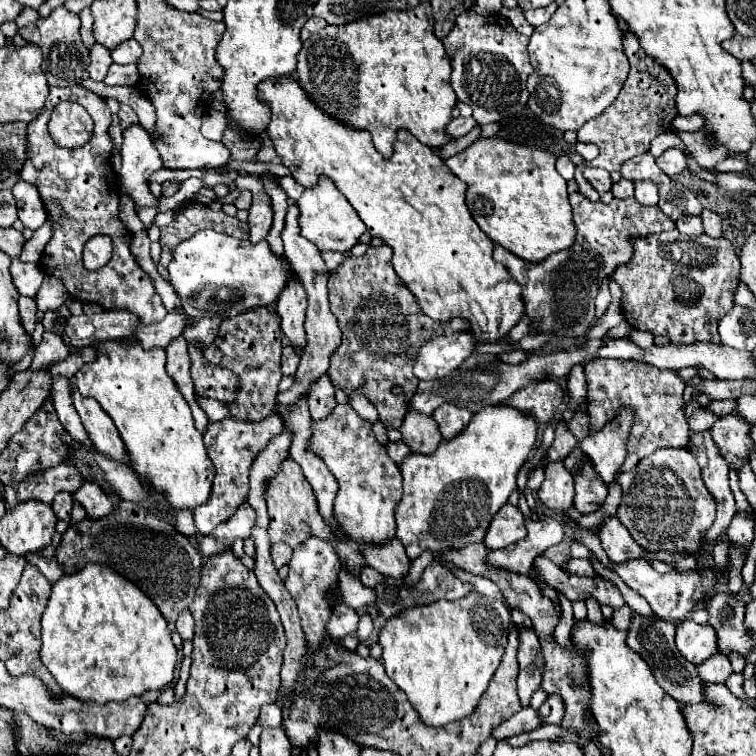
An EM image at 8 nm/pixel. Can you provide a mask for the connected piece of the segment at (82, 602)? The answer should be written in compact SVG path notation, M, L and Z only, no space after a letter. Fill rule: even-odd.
M86 564L80 572L76 574L70 574L70 576L62 576L54 586L52 586L52 594L50 594L50 600L48 600L48 606L44 610L41 618L41 649L40 659L42 664L50 670L50 674L56 678L58 686L78 698L78 700L92 700L92 702L100 702L100 704L106 704L110 700L116 700L116 702L122 702L130 696L142 696L142 692L146 690L162 690L166 684L172 682L174 678L174 666L176 666L176 646L172 644L172 638L170 638L170 630L168 630L168 624L164 620L164 616L160 614L160 610L156 608L156 604L140 590L136 588L130 580L122 578L120 574L116 574L114 570L110 570L108 566L102 566L102 564Z

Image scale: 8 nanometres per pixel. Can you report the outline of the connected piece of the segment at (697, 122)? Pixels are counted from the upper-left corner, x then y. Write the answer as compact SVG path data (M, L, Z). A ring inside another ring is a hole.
M698 114L692 116L680 116L678 115L672 122L675 131L688 131L695 132L700 130L704 118Z

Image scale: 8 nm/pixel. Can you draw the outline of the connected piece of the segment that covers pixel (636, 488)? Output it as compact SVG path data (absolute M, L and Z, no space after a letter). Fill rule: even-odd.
M684 448L658 450L658 452L642 458L634 470L620 472L616 480L622 488L622 500L620 500L616 516L628 528L632 538L642 548L646 548L646 552L668 550L668 552L694 554L694 552L698 552L698 548L702 548L702 536L706 536L706 530L714 524L714 518L716 518L716 504L700 478L698 462L690 456L688 450L684 450Z

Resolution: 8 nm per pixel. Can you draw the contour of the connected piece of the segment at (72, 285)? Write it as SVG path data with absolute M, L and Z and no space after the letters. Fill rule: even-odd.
M50 86L50 94L46 98L44 110L50 114L60 102L76 102L80 104L94 120L94 136L92 140L76 150L58 148L50 138L46 124L50 118L34 118L28 124L28 148L26 148L26 164L22 166L20 178L34 184L44 200L48 214L54 218L54 236L46 244L46 262L44 272L56 276L64 282L70 296L96 302L106 310L128 310L142 318L142 324L152 324L162 320L168 312L162 304L162 298L156 294L154 280L138 266L136 258L130 252L132 234L120 222L118 206L118 176L110 164L112 138L108 128L112 124L112 114L98 94L86 90L84 86L68 86L58 88ZM94 234L108 234L114 242L114 252L110 262L98 270L86 270L82 264L82 250L88 238Z

